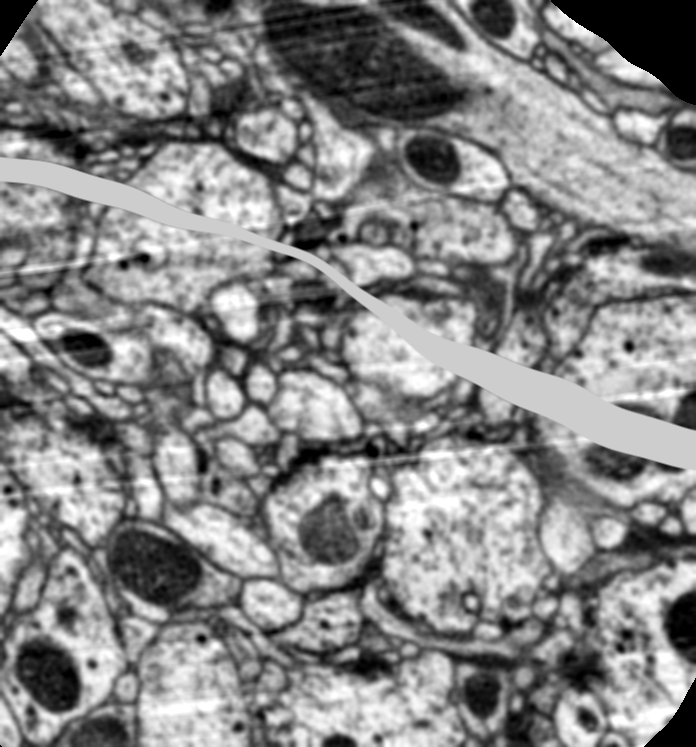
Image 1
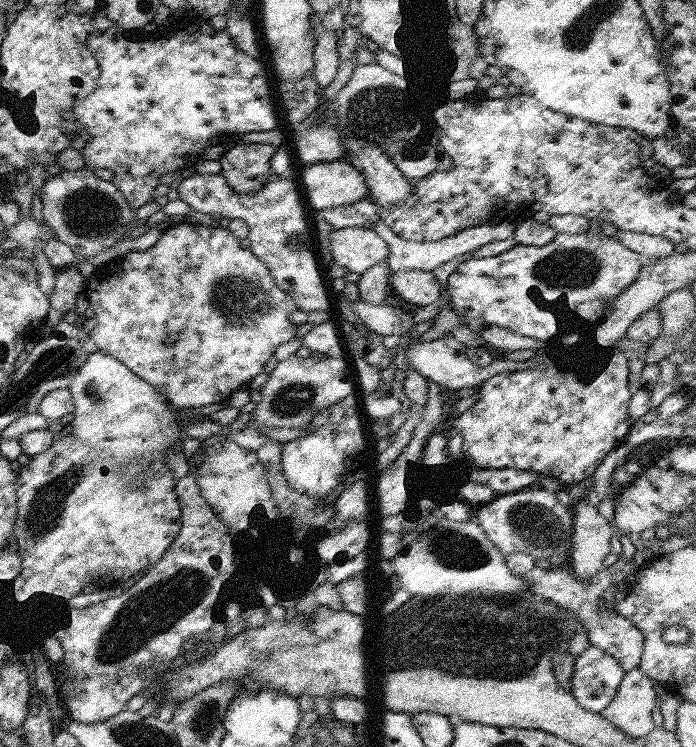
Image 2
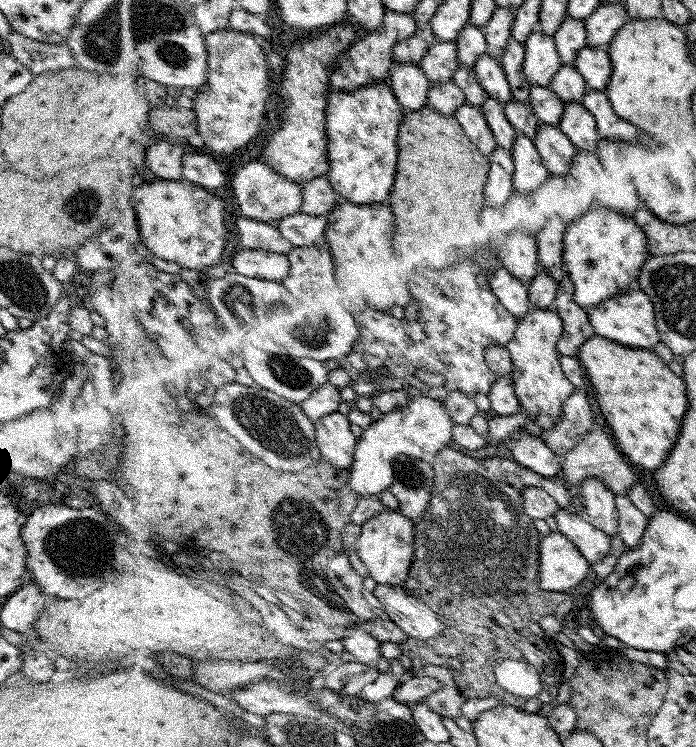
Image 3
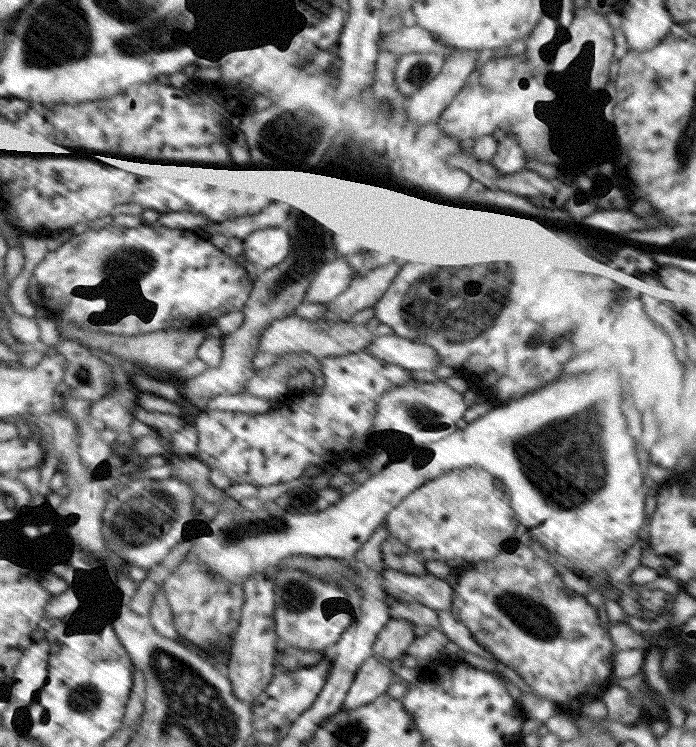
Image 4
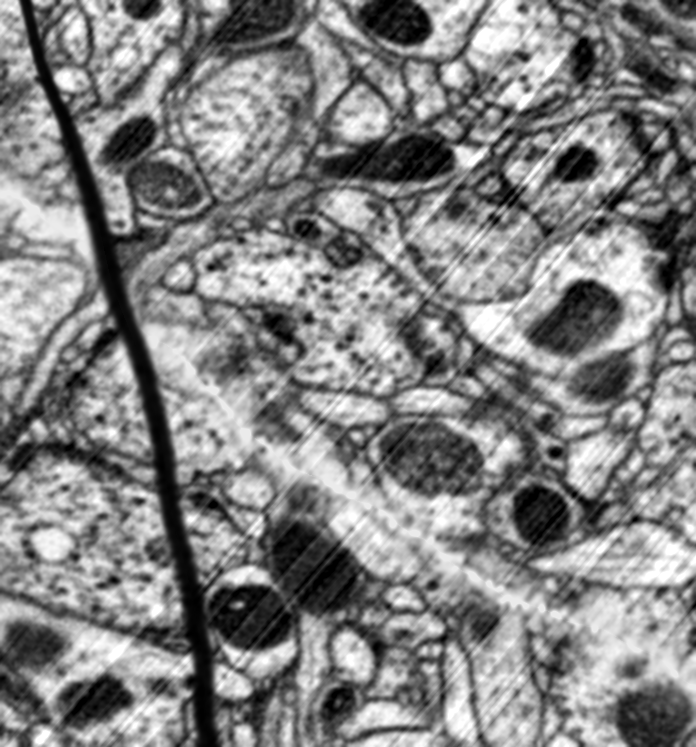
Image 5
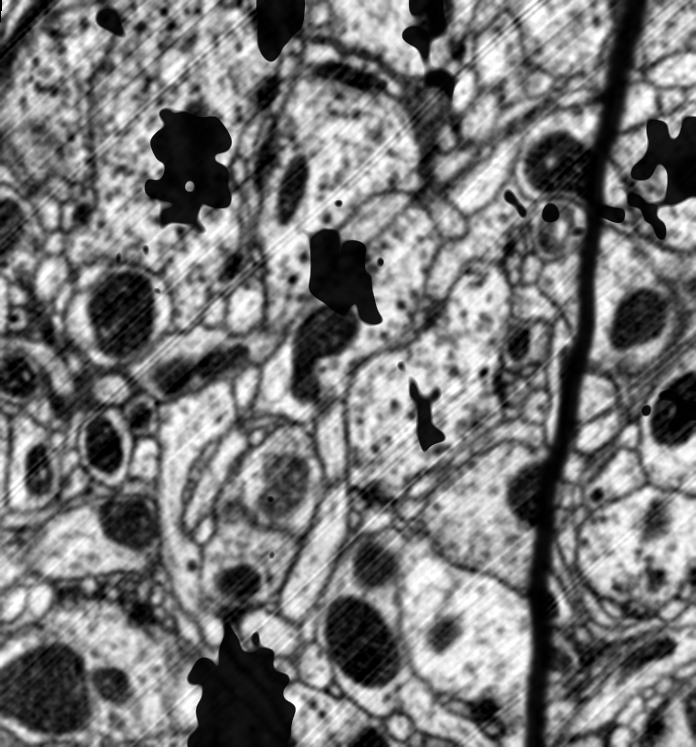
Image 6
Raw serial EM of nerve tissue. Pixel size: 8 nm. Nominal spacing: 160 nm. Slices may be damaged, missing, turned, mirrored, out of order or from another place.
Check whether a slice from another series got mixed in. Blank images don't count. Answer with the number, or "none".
3

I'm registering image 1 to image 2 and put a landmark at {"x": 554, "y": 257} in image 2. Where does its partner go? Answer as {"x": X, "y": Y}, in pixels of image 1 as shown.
{"x": 101, "y": 364}

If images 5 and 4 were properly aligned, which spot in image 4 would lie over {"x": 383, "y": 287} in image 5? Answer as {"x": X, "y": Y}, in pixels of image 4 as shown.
{"x": 377, "y": 459}

